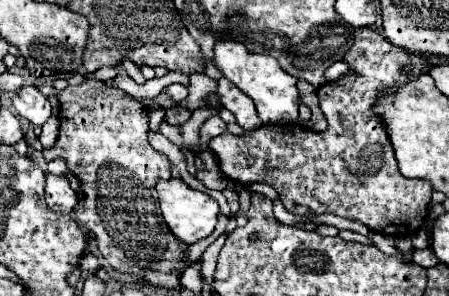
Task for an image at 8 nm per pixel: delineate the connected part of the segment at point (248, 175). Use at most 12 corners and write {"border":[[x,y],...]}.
{"border":[[355,30],[317,90],[325,132],[213,138],[221,172],[295,216],[417,232],[427,180],[401,176],[373,98],[425,60]]}

